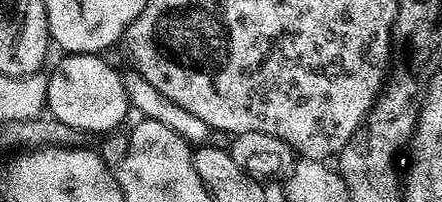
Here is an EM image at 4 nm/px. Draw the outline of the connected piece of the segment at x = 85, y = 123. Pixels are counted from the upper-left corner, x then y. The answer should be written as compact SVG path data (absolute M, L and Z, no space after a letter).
M65 54L62 62L54 68L53 74L48 75L46 84L45 105L48 113L54 118L58 118L63 124L71 124L71 128L84 130L86 135L104 136L110 132L116 131L117 126L125 118L125 113L130 113L131 107L127 100L125 91L125 79L119 73L116 74L107 63L104 57L96 54Z

